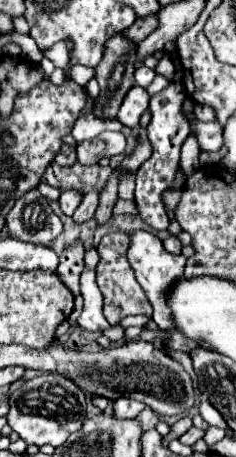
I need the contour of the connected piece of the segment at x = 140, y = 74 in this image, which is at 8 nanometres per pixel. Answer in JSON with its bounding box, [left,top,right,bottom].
[136,64,154,88]

